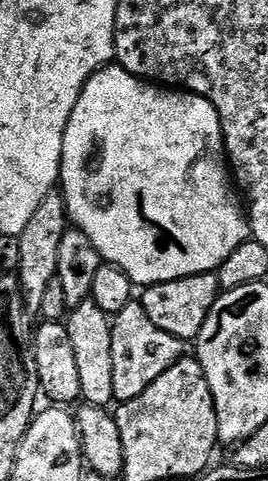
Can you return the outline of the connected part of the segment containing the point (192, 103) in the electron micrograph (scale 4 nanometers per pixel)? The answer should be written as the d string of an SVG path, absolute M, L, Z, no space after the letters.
M119 65L103 67L91 76L71 113L71 121L67 121L59 190L65 197L70 224L88 237L108 266L118 267L123 273L127 273L129 279L141 289L154 287L156 283L216 272L221 263L227 261L227 257L231 257L231 253L235 253L235 249L239 249L239 245L247 239L247 215L231 178L231 168L225 154L225 134L215 105L211 105L211 101L202 95L194 95L192 91L166 89L164 86L142 81Z

